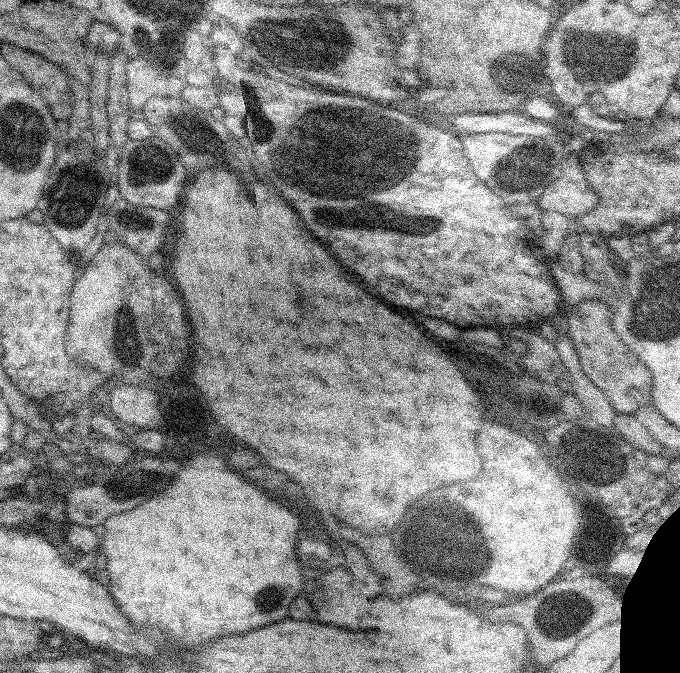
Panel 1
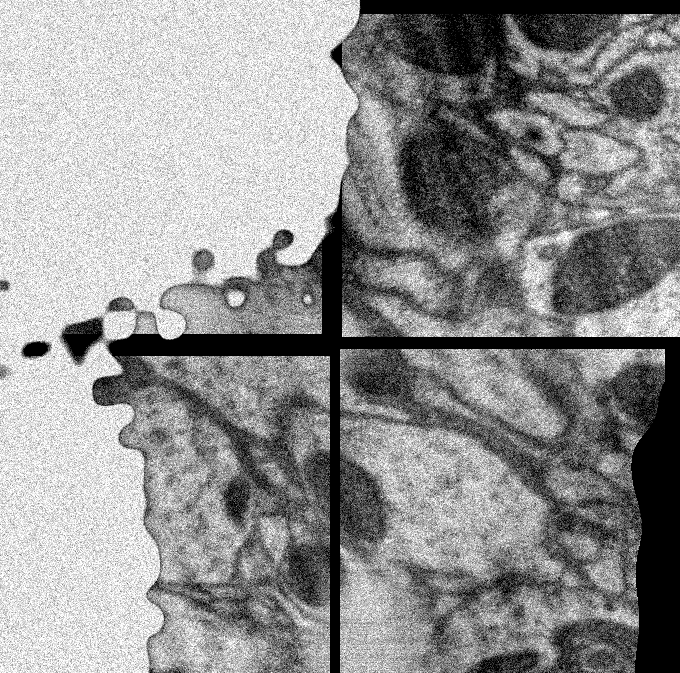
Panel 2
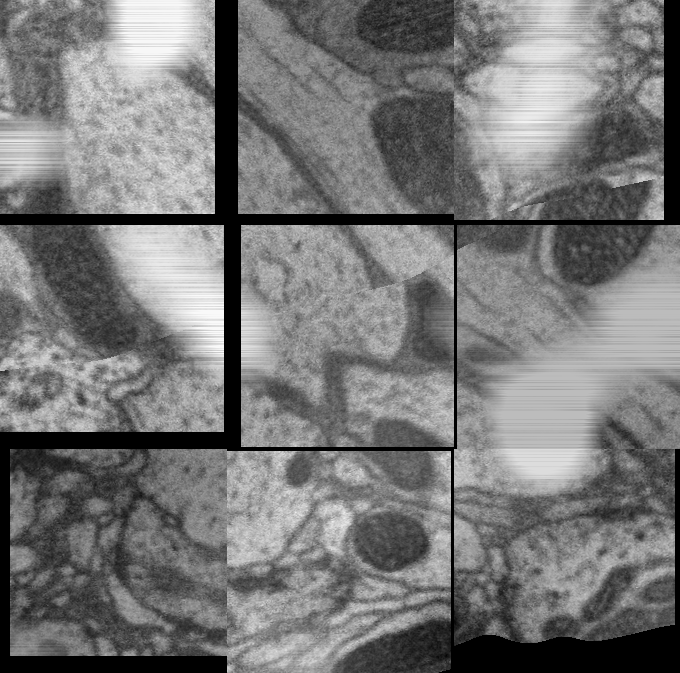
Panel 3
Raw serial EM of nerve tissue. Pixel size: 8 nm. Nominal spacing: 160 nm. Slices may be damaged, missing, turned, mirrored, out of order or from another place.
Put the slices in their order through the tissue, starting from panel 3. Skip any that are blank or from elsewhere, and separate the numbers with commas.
3, 2, 1

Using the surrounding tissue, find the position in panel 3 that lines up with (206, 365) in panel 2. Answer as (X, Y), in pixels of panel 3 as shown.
(283, 352)

